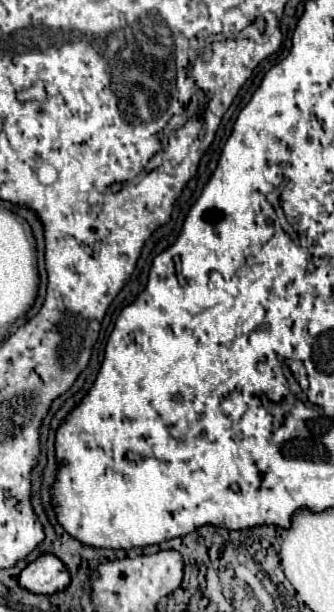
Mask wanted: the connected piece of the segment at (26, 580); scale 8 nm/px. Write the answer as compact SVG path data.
M40 555L20 573L20 585L32 593L58 593L70 585L70 573L58 557Z

